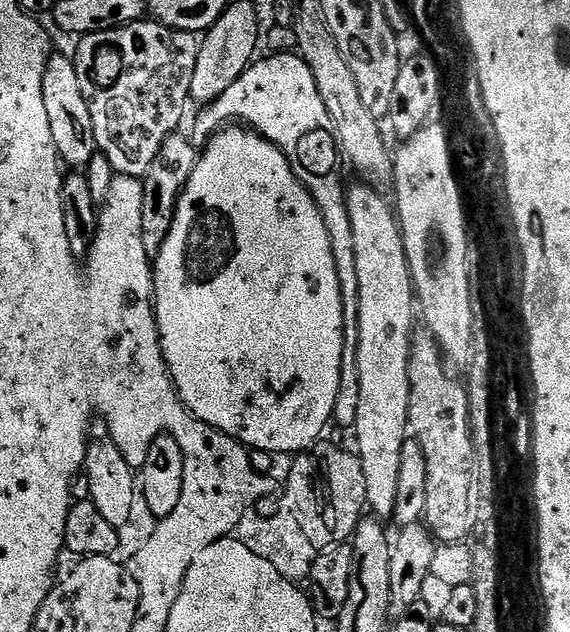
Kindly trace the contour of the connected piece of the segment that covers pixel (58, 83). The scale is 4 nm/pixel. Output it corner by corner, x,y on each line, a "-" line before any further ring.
60,53
51,55
43,72
42,98
46,118
50,123
50,136
54,136
54,148
65,167
87,168
90,160
97,154
94,124
90,120
89,105
82,94
78,81
75,61

